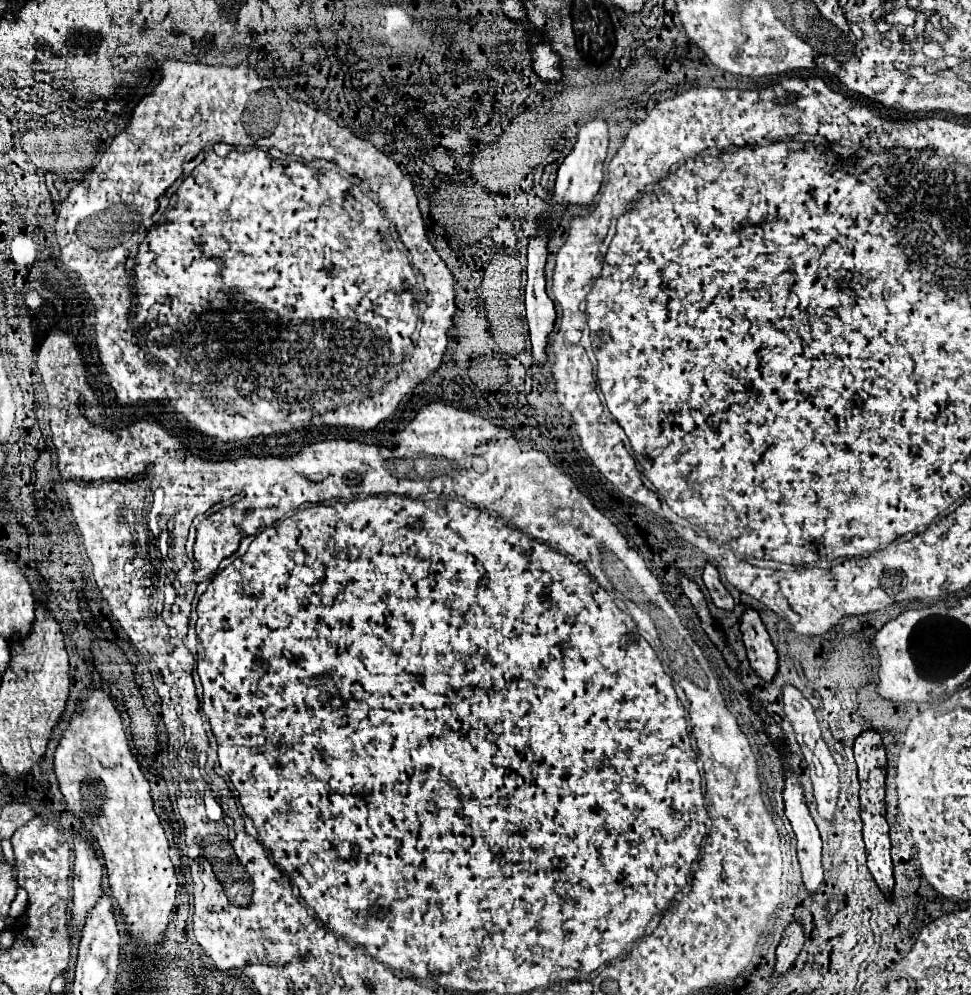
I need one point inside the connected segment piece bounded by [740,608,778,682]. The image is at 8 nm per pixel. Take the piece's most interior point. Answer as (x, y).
(761, 652)

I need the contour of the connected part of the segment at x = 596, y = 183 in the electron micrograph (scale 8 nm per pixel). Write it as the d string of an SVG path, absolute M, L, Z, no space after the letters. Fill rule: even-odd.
M594 120L580 128L574 150L564 158L564 162L558 168L558 178L552 190L552 200L556 204L570 208L570 206L588 206L592 202L602 184L602 166L606 158L606 148L608 148L608 128L604 120Z

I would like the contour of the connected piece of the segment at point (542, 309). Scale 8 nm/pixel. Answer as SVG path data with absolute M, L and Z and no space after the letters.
M540 230L528 244L528 284L526 284L526 320L530 326L532 338L532 358L538 366L544 366L548 360L546 346L548 336L554 328L556 310L552 300L546 294L546 278L544 278L544 264L546 264L546 242L548 230Z

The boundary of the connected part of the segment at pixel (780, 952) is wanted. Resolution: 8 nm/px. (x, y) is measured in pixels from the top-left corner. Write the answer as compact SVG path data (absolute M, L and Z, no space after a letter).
M792 922L784 934L782 934L782 940L776 948L776 966L774 966L774 978L780 978L784 976L790 966L794 964L800 948L804 944L804 932L802 932L802 926L800 922Z

